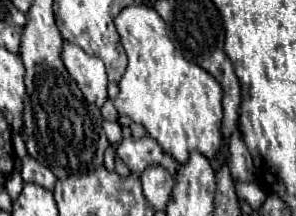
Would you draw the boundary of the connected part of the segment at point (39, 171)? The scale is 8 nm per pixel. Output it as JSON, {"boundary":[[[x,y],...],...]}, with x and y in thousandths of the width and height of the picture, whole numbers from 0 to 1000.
{"boundary":[[[84,722],[84,731],[78,731],[71,815],[78,815],[78,843],[111,843],[111,852],[132,852],[132,861],[145,861],[145,870],[159,870],[159,880],[179,880],[179,870],[186,870],[186,843],[193,843],[186,806],[179,806],[159,769],[132,759],[132,750],[125,750],[118,731],[105,731],[105,722]]]}

